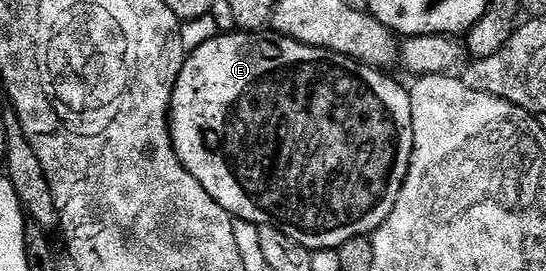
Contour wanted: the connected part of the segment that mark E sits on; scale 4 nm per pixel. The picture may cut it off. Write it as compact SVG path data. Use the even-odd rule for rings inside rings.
M221 32L216 35L214 40L206 40L206 44L202 44L202 48L191 51L185 57L184 67L176 81L176 87L172 93L172 109L170 111L170 125L172 127L172 143L176 149L176 155L180 158L181 164L190 172L190 176L194 176L194 180L198 180L198 184L202 184L202 188L206 188L206 192L210 192L210 196L226 213L231 214L233 219L239 220L241 223L253 222L253 227L276 226L286 236L290 236L290 240L294 240L298 244L302 244L310 251L319 252L319 250L329 250L335 252L339 250L342 244L346 244L346 240L354 240L361 236L368 236L375 232L380 225L388 219L390 212L394 212L394 204L398 200L398 196L402 192L402 184L408 175L410 168L410 160L412 159L412 149L414 148L414 128L412 127L412 96L407 85L399 86L392 78L387 78L387 73L381 72L379 69L371 66L364 66L360 62L356 62L352 58L347 58L341 54L335 54L329 50L322 48L314 48L313 46L304 46L301 42L296 42L292 38L283 36L271 36L267 38L264 32Z

